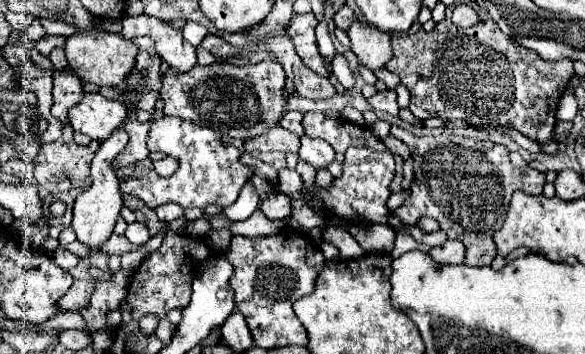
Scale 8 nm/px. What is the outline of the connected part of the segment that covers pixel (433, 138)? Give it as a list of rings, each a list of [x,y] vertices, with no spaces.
[[[391,127],[391,135],[405,141],[415,161],[415,179],[409,199],[395,211],[403,223],[415,225],[419,217],[433,217],[449,239],[459,239],[467,247],[465,265],[491,265],[497,255],[493,241],[495,229],[503,225],[511,193],[521,189],[529,195],[541,195],[545,173],[531,167],[515,167],[509,161],[505,145],[491,141],[459,137],[451,133],[415,137],[401,127]]]

